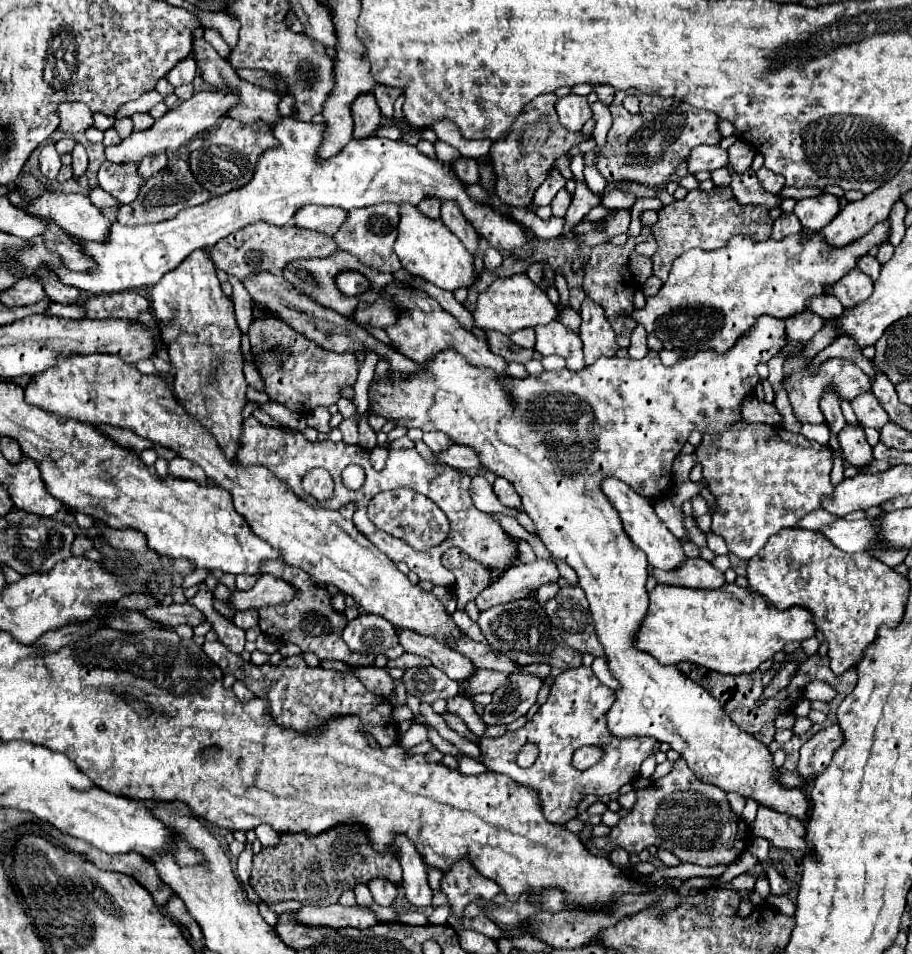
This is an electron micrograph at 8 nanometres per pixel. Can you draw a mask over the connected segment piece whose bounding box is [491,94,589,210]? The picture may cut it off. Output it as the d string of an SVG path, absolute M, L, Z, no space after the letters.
M541 94L533 102L525 106L525 112L513 122L511 130L491 146L491 156L493 156L493 166L497 174L497 196L503 206L507 208L525 208L529 210L533 192L541 186L541 182L547 178L551 172L553 164L557 158L565 152L569 152L571 146L581 144L589 140L583 132L569 132L559 124L557 112L555 112L555 94Z

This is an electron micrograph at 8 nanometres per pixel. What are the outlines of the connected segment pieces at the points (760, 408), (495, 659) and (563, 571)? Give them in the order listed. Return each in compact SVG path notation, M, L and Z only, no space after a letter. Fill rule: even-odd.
M749 394L745 402L741 402L741 418L745 422L763 422L771 426L781 424L781 414L775 410L775 406L767 402L757 402L757 396L753 394Z
M467 634L453 648L457 652L465 654L473 662L475 668L489 668L489 670L497 670L497 672L503 672L503 674L509 674L515 668L519 668L519 664L509 660L505 654L493 650L491 646L485 646L485 644L479 644L479 642L471 640Z
M555 560L555 562L557 562L557 566L559 566L559 574L561 574L561 578L563 578L567 584L577 584L577 582L579 582L575 570L573 570L569 564L565 564L565 562L561 562L561 560Z

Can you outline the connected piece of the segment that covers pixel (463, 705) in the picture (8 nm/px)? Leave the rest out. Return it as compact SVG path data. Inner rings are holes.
M459 694L454 698L447 700L447 711L460 716L467 727L477 736L482 736L486 730L486 724L475 712L473 703L470 698Z

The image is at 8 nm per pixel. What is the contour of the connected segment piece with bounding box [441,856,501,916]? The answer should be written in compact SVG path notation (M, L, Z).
M459 858L449 872L443 872L441 890L447 894L449 904L457 916L463 916L463 908L475 898L483 896L485 900L493 900L501 888L487 880L485 876L477 874L477 868L469 862L469 858Z

